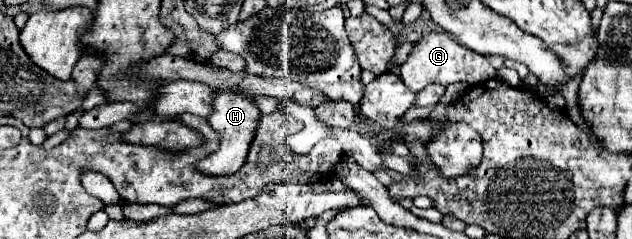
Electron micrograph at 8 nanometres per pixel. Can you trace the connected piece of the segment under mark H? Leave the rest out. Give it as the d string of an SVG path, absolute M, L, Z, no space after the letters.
M220 92L220 94L216 94L214 112L208 118L208 122L222 136L220 150L214 152L212 156L204 158L198 164L198 170L204 172L204 174L212 174L212 176L226 176L226 174L238 172L244 166L244 160L248 156L248 148L254 140L258 120L260 120L260 110L250 96L242 96L240 92Z

